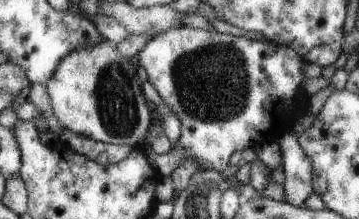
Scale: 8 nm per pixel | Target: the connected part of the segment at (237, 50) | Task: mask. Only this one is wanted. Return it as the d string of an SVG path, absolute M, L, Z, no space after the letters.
M190 27L171 28L154 35L137 52L136 58L147 74L147 81L181 122L181 134L172 148L165 154L147 158L161 172L161 177L169 176L185 158L193 160L201 171L213 169L221 174L227 170L233 152L257 148L271 139L276 141L285 128L291 128L299 113L303 115L308 110L310 96L301 89L301 80L306 77L301 71L304 62L291 48L265 39L248 40Z

